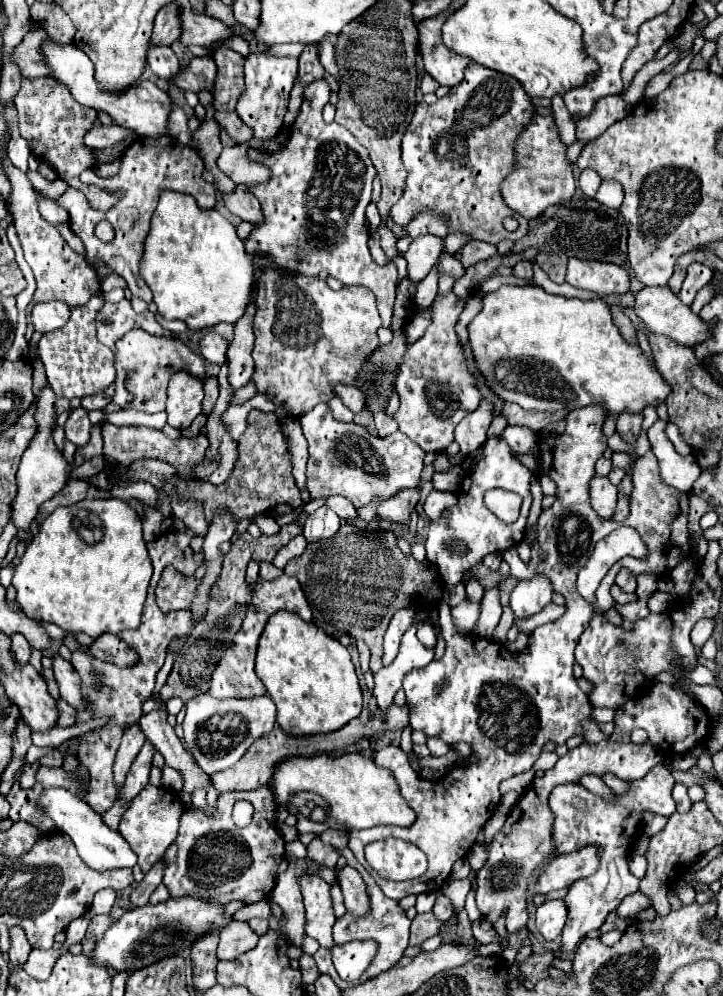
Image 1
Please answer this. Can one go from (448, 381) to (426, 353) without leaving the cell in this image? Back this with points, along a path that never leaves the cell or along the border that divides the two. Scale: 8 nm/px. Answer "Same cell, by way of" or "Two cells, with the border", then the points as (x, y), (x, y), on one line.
Same cell, by way of (438, 364)

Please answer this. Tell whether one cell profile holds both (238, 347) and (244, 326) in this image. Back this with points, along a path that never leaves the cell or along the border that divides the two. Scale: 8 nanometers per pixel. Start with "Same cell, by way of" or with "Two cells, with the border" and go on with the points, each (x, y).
Same cell, by way of (240, 337)

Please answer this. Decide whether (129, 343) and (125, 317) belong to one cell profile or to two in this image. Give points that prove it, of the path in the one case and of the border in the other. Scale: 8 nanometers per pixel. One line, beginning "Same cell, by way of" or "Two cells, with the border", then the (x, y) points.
Two cells, with the border (113, 349), (117, 339), (122, 338), (125, 333), (137, 327), (158, 336), (174, 337), (175, 335)

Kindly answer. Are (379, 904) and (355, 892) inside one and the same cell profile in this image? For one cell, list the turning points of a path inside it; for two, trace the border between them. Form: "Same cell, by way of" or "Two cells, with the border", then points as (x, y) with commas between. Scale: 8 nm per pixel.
Two cells, with the border (347, 913), (362, 915), (366, 914), (369, 910), (369, 898), (363, 878), (360, 876), (360, 873), (357, 873), (355, 868), (348, 865)

